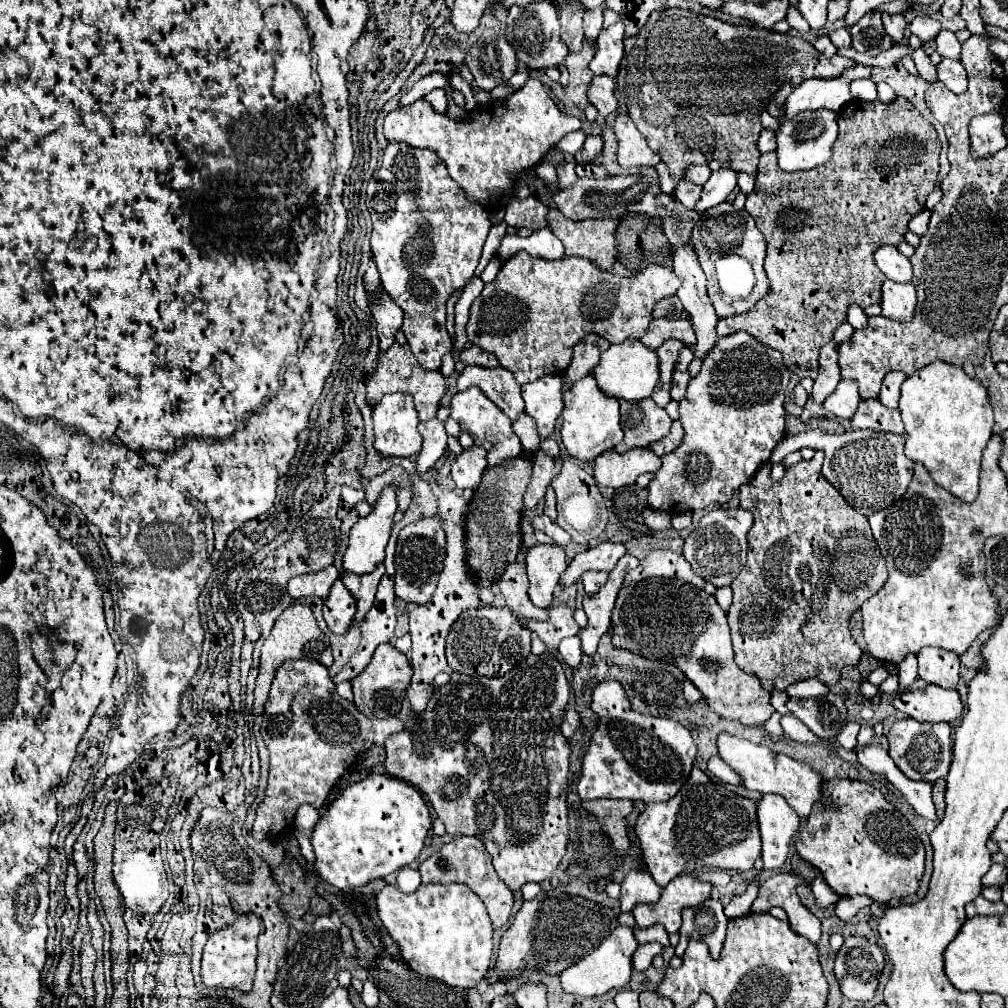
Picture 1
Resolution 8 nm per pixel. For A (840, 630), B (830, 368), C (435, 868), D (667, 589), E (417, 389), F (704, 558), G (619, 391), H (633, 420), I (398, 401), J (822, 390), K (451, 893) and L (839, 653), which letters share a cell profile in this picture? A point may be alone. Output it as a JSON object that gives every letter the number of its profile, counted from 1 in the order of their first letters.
{"A":1,"B":2,"C":3,"D":4,"E":5,"F":6,"G":7,"H":8,"I":9,"J":2,"K":10,"L":1}

